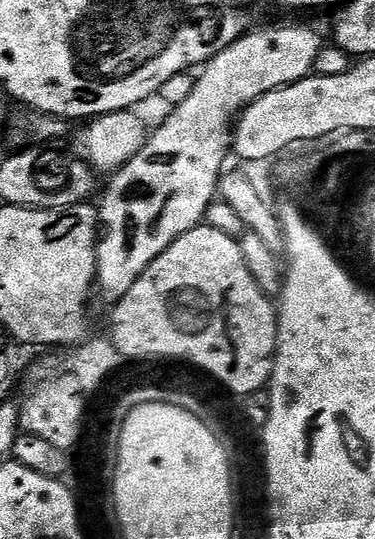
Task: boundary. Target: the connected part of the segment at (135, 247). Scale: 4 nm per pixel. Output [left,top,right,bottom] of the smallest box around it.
[95,25,324,303]

